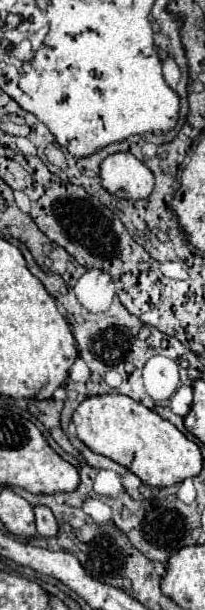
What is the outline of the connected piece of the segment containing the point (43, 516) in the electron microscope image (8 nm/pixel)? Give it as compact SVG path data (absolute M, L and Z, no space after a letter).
M34 507L34 513L36 513L38 535L42 535L42 537L58 535L58 523L54 519L54 513L48 507Z

